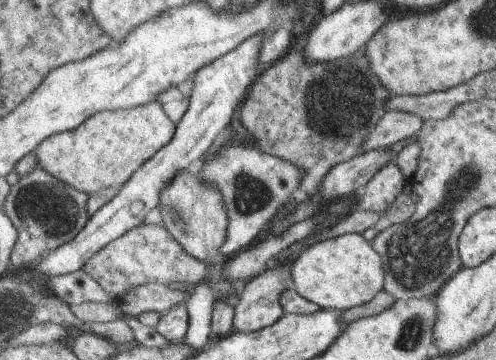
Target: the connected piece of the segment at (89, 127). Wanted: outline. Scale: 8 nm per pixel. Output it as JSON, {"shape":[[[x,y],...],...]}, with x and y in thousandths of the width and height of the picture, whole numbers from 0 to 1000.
{"shape":[[[300,283],[264,306],[192,317],[155,361],[115,372],[87,394],[75,411],[75,439],[87,472],[188,544],[204,528],[248,522],[256,506],[264,506],[264,494],[296,450],[304,450],[304,439],[313,439],[353,389],[353,372],[357,350],[333,317],[329,289]]]}

